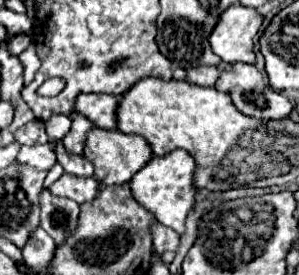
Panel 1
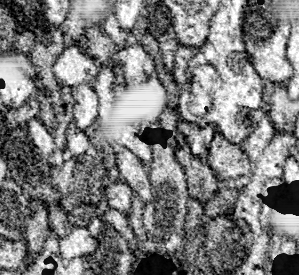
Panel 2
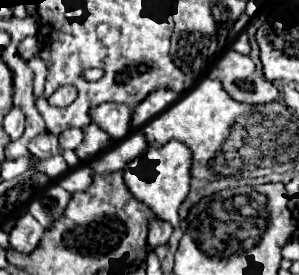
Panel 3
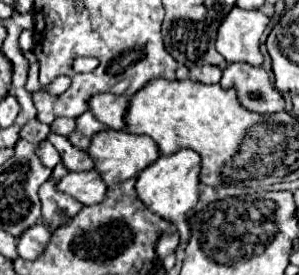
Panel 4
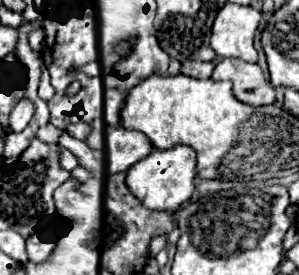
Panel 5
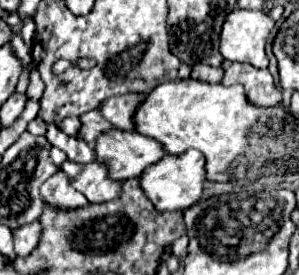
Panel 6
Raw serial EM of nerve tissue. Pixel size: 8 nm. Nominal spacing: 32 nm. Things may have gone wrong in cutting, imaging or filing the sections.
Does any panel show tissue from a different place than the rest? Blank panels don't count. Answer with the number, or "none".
2

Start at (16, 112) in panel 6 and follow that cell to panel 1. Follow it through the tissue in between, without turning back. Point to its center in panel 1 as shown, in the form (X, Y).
(3, 114)

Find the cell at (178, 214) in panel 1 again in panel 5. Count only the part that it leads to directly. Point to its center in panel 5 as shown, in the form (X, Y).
(165, 181)

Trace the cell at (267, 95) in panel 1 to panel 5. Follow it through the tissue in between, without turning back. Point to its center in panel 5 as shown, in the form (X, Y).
(249, 84)

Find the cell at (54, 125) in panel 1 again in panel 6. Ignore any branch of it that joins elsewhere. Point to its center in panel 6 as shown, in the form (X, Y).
(71, 126)

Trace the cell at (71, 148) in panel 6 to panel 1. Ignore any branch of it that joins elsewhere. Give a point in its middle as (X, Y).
(78, 166)

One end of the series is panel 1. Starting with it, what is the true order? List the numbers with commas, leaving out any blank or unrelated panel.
1, 3, 4, 5, 6

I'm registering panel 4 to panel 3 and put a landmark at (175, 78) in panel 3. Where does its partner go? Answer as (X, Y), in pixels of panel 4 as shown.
(165, 66)

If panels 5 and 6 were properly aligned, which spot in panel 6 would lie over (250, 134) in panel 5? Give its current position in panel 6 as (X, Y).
(257, 139)

